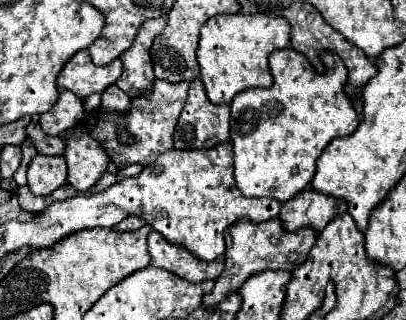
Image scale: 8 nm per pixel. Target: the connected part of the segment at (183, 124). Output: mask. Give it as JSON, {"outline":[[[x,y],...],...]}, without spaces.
{"outline":[[[196,77],[190,83],[186,105],[180,113],[180,119],[176,123],[174,131],[174,147],[176,149],[210,149],[218,143],[230,141],[228,137],[228,119],[230,119],[230,105],[214,105],[208,101],[204,93],[204,85],[200,77]]]}

